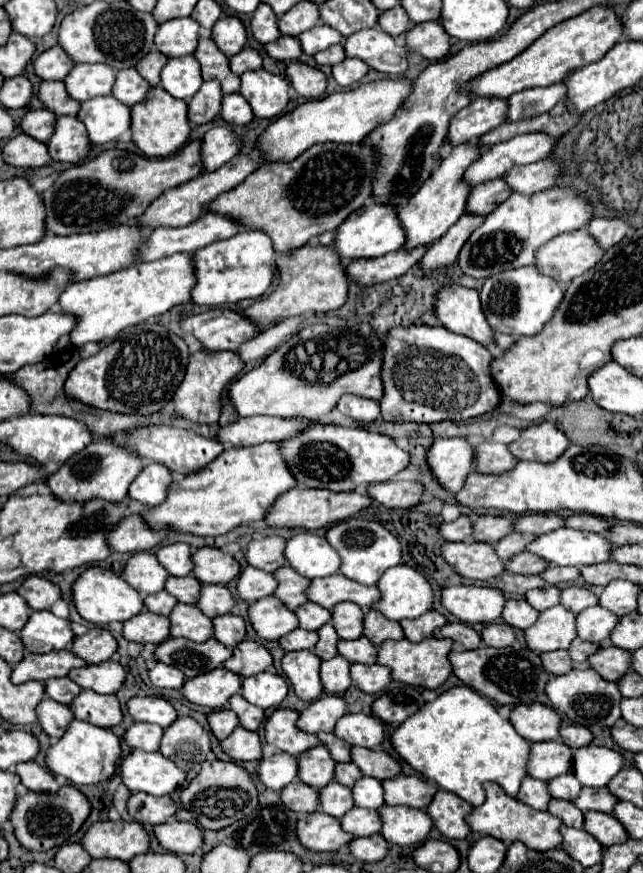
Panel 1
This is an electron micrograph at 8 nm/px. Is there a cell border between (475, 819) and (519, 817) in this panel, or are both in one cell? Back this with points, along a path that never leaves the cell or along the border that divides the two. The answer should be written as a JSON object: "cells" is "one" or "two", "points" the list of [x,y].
{"cells":"one","points":[[504,824]]}

